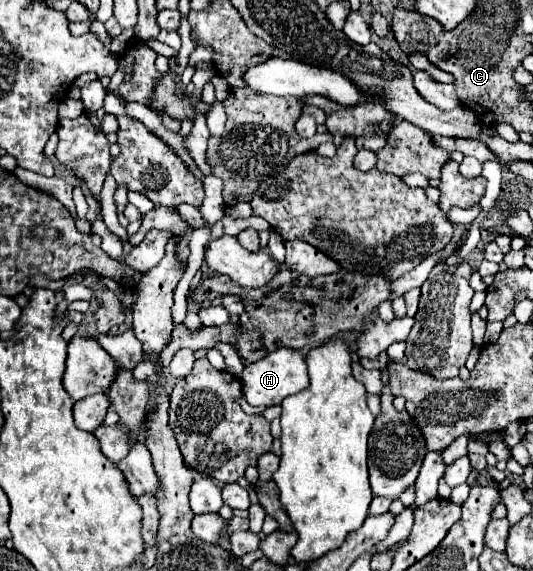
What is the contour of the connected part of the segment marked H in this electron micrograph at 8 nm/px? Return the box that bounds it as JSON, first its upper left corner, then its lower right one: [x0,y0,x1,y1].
[241,348,309,406]

